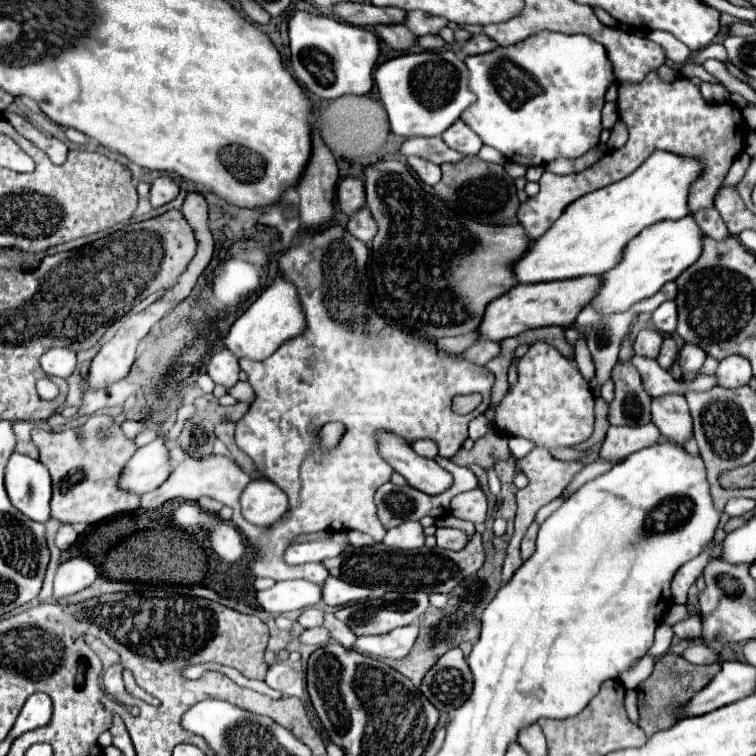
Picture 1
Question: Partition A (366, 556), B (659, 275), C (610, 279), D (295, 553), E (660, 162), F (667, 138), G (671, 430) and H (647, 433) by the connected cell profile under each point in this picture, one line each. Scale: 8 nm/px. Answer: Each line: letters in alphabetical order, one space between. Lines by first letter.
A
B C
D
E
F
G
H

